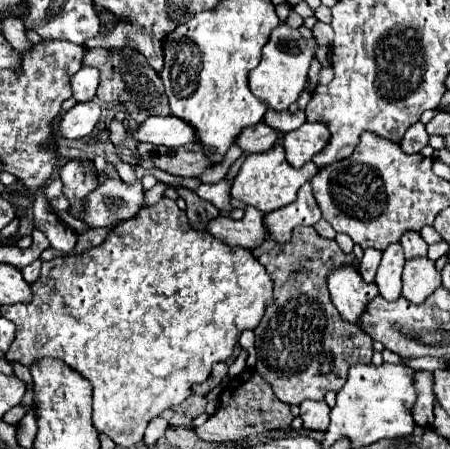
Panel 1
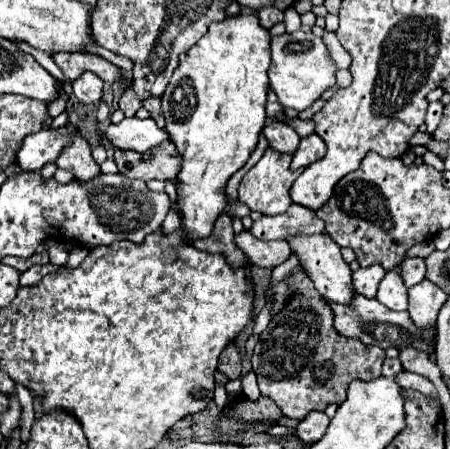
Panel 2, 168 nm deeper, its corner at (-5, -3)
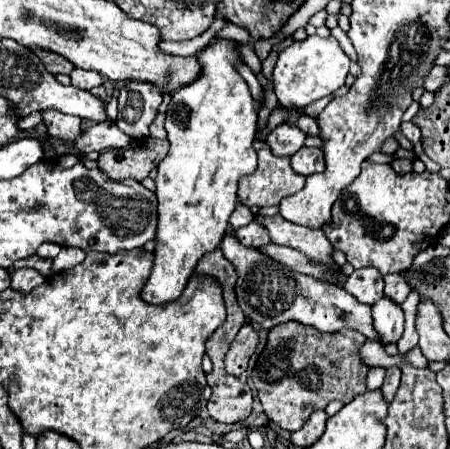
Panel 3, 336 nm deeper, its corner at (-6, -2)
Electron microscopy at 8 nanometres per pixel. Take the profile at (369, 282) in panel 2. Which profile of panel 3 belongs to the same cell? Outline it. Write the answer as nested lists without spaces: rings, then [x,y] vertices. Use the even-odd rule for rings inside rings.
[[[373,267],[355,269],[347,277],[343,287],[351,295],[355,295],[361,303],[373,305],[375,301],[379,301],[383,297],[383,275],[379,275],[379,271],[375,271]]]

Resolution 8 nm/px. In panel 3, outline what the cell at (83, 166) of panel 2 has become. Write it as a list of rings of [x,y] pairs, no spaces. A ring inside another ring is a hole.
[[[55,109],[43,111],[43,123],[47,127],[49,137],[67,143],[67,147],[73,147],[73,143],[81,135],[81,129],[79,129],[81,119],[73,117],[73,115],[65,115],[65,113],[55,111]]]

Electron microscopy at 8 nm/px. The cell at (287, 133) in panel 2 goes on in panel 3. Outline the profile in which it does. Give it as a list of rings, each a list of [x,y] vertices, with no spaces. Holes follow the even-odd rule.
[[[283,123],[279,127],[275,127],[267,137],[267,145],[271,147],[271,151],[279,157],[287,155],[295,155],[301,147],[303,147],[303,141],[305,141],[305,133],[301,129],[297,129],[295,125],[289,125],[289,123]]]

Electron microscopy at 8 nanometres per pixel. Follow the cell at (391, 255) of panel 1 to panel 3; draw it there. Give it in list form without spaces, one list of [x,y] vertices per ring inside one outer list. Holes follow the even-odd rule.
[[[381,297],[379,303],[373,305],[373,321],[383,345],[399,341],[403,333],[403,319],[403,307],[399,303],[391,303],[391,299]]]

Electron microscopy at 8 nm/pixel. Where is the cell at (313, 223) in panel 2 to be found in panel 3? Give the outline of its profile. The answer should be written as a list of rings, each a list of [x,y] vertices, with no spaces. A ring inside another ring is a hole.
[[[253,219],[249,225],[237,229],[235,235],[245,247],[261,247],[261,245],[267,245],[271,241],[267,235],[267,229],[257,219]]]

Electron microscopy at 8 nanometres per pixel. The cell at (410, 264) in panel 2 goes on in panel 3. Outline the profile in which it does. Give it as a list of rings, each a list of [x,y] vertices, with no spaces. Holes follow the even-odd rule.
[[[393,273],[385,277],[385,295],[397,303],[403,303],[405,297],[409,295],[409,283],[403,273]]]

